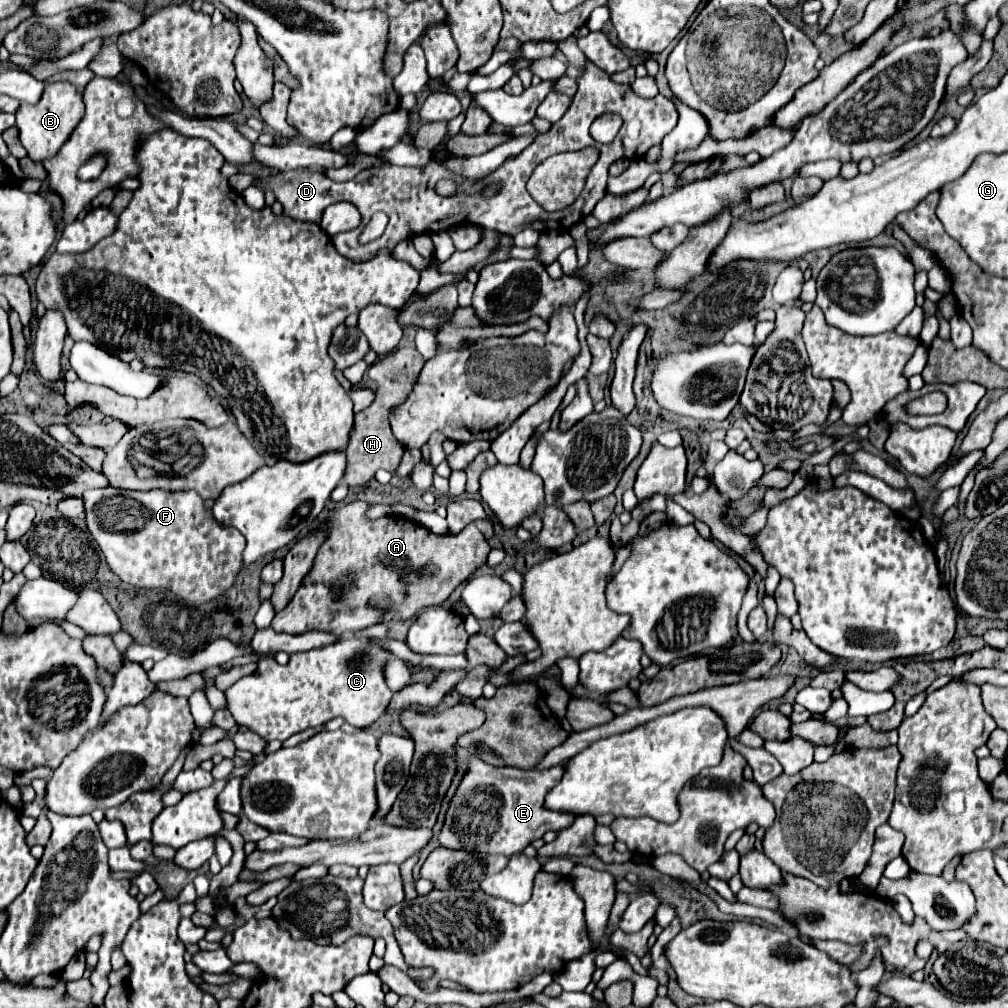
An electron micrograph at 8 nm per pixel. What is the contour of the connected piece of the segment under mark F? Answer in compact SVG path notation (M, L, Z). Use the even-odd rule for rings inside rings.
M107 486L85 490L81 498L87 530L125 584L165 588L191 604L209 602L233 584L245 538L237 530L221 528L193 490L133 492Z

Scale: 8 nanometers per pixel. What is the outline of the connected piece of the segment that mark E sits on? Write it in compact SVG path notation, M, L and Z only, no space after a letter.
M473 758L469 772L465 774L455 798L451 800L439 842L445 848L469 850L469 852L491 852L513 856L523 852L533 840L545 832L559 832L575 820L571 812L551 812L545 808L547 792L563 778L565 764L557 764L549 770L519 770L519 768L497 768Z

